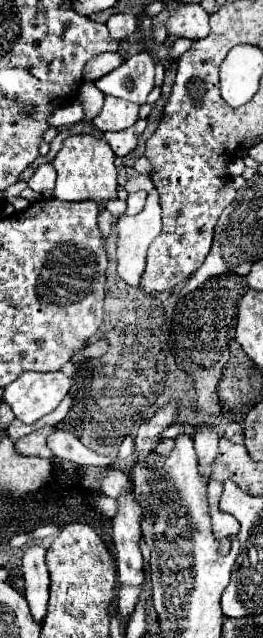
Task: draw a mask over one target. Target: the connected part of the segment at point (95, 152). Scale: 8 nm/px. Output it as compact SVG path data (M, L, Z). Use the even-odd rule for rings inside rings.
M80 134L70 136L64 140L62 150L54 158L54 166L58 172L54 198L58 200L94 200L100 208L104 208L104 202L116 198L116 166L114 166L114 152L108 146L108 142L100 136Z

